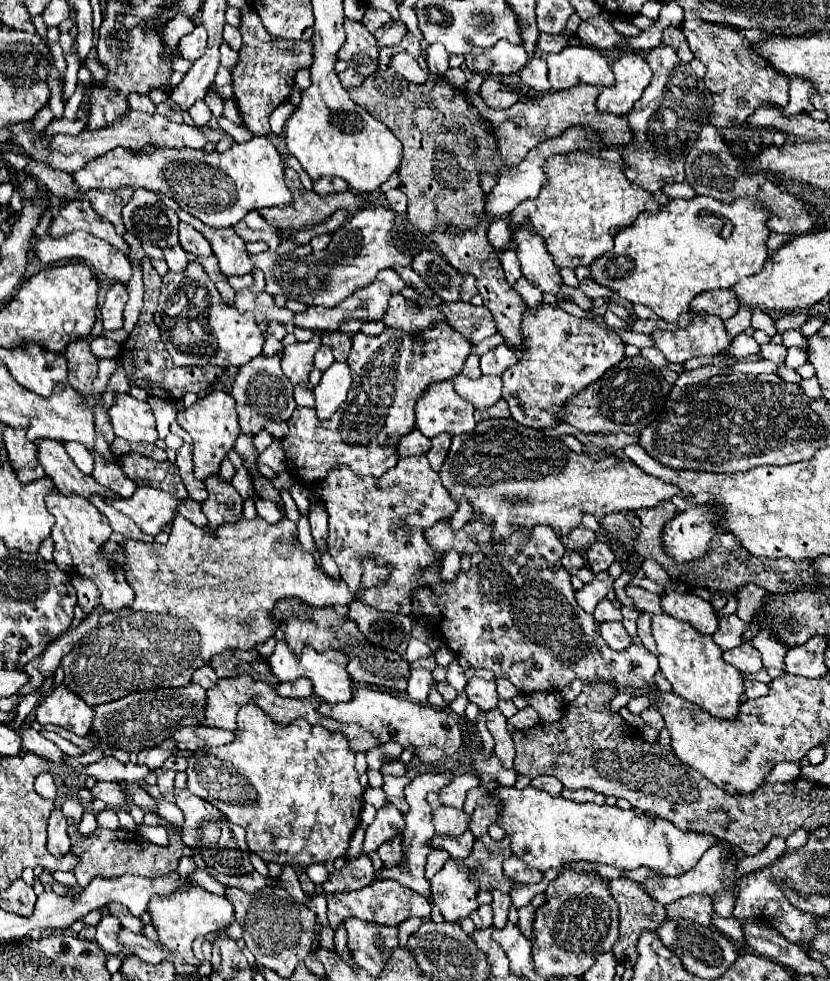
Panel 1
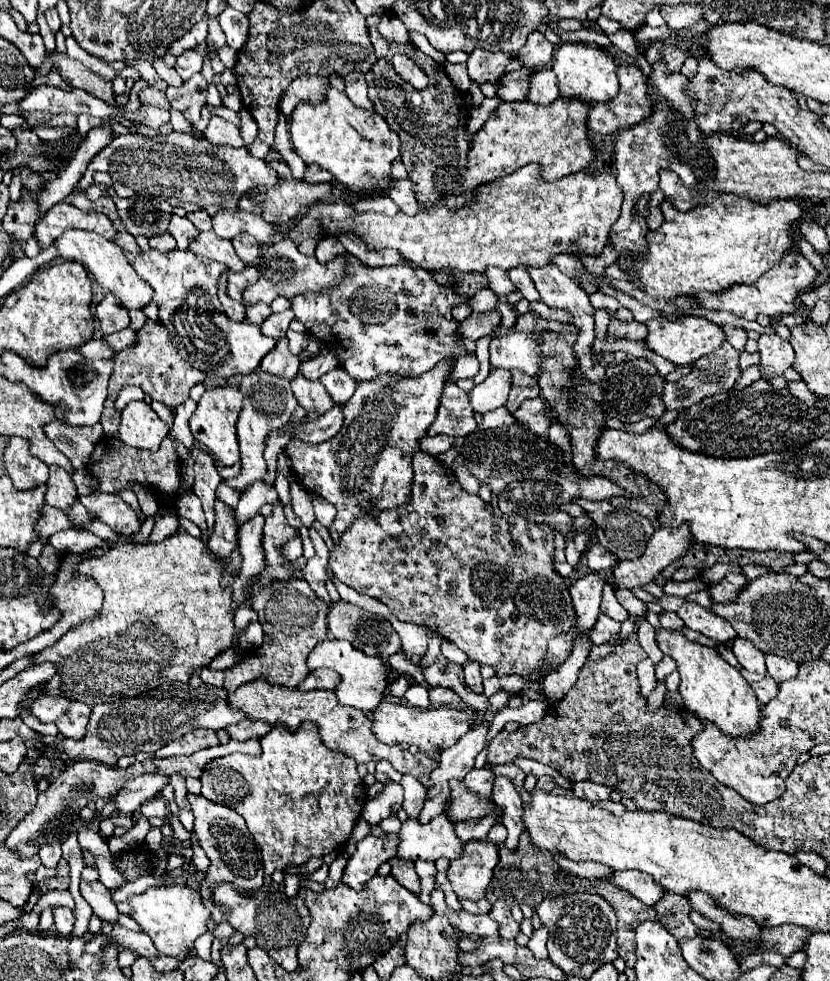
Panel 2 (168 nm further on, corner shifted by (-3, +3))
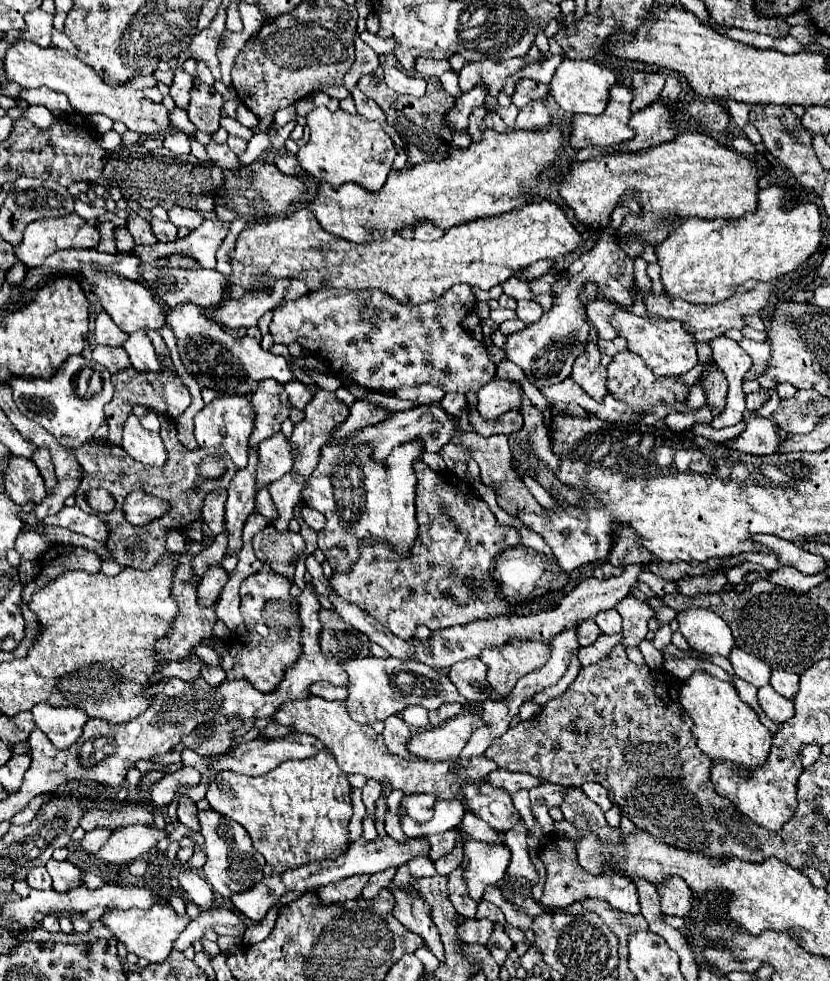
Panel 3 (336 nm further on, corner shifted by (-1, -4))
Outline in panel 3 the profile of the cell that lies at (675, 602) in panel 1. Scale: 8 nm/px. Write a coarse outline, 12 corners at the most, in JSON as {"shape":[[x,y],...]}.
{"shape":[[688,608],[676,620],[692,650],[726,658],[728,624],[712,610]]}

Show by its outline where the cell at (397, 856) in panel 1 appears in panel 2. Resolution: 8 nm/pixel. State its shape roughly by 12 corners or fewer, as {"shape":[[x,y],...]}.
{"shape":[[388,859],[392,877],[418,895],[420,879],[410,859]]}

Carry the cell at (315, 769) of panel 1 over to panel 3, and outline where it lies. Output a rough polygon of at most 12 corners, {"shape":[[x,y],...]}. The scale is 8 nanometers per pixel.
{"shape":[[326,752],[258,778],[218,772],[212,810],[264,876],[336,858],[350,784]]}

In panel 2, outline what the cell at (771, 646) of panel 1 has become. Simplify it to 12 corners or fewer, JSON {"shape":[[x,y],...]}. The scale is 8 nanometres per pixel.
{"shape":[[766,653],[768,675],[780,683],[798,673],[798,663]]}

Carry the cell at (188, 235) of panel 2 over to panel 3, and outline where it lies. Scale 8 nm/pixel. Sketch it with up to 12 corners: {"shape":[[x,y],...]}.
{"shape":[[152,218],[150,230],[160,242],[174,242],[176,226]]}

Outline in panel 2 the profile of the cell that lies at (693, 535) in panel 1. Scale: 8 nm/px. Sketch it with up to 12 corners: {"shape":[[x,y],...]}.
{"shape":[[660,527],[620,561],[612,585],[640,587],[692,547],[690,527]]}

